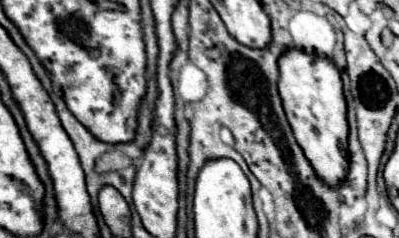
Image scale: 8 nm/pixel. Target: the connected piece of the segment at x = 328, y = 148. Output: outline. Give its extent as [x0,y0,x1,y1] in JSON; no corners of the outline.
[278,51,348,189]

